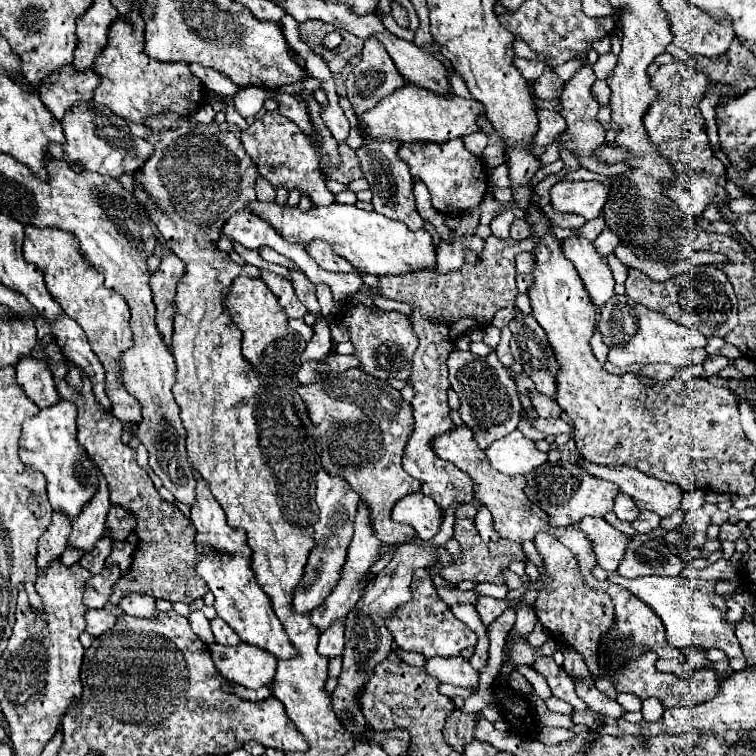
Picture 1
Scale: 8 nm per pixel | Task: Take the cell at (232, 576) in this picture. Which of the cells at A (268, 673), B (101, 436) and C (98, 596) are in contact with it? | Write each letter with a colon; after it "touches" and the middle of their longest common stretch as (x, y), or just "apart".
A: touches (261, 648)
B: touches (199, 556)
C: apart

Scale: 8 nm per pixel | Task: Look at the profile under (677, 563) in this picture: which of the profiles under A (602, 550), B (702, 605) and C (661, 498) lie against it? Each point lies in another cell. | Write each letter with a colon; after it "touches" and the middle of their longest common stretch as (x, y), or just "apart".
A: touches (623, 555)
B: touches (647, 575)
C: apart

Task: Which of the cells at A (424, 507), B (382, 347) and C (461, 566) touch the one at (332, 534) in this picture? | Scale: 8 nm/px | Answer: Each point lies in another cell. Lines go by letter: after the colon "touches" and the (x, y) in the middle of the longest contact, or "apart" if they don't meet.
A: apart
B: apart
C: apart

